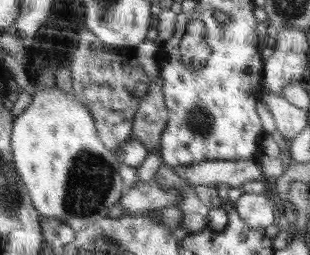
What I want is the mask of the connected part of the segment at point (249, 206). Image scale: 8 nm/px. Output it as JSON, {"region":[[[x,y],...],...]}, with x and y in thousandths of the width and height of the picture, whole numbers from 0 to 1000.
{"region":[[[787,757],[758,800],[758,824],[806,894],[858,898],[887,871],[884,808],[855,757]]]}

